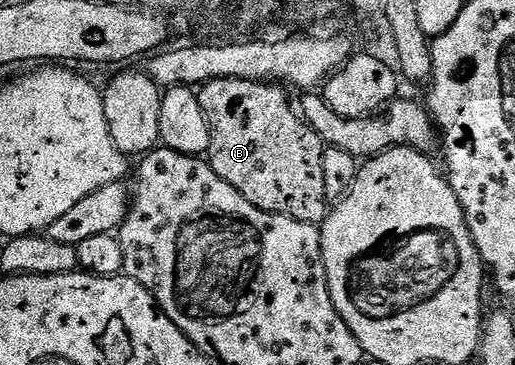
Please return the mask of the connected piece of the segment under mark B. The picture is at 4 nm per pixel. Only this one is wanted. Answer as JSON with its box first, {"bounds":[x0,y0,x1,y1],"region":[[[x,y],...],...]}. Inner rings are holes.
{"bounds":[199,79,330,223],"region":[[[215,79],[199,88],[200,104],[206,113],[206,125],[210,125],[210,145],[206,161],[226,181],[234,185],[250,205],[271,215],[285,215],[303,223],[325,222],[330,210],[326,197],[326,180],[322,177],[322,157],[326,146],[323,139],[310,129],[299,110],[292,108],[289,92],[281,84],[259,83],[245,79]]]}

